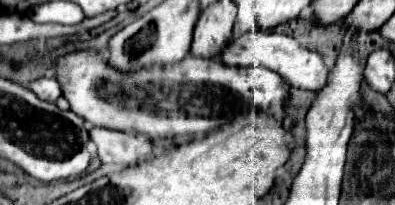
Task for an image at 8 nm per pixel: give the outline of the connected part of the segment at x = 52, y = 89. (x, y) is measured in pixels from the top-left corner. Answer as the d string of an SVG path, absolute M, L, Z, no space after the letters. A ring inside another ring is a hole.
M40 77L36 81L30 83L30 91L42 99L42 101L50 101L54 103L58 97L60 97L60 85L56 83L56 79L52 77Z

